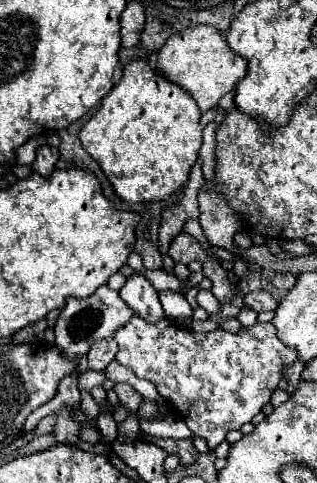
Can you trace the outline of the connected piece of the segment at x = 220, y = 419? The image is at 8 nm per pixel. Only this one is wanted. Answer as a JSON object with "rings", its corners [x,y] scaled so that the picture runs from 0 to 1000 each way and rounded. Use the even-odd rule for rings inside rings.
{"rings":[[[416,656],[360,694],[379,727],[366,747],[410,760],[435,781],[479,789],[498,814],[543,830],[612,901],[656,913],[662,930],[713,909],[713,896],[757,888],[795,872],[808,855],[852,830],[883,789],[896,756],[940,747],[927,723],[890,714],[858,669],[808,669],[757,689],[681,681],[669,689],[618,689],[606,681],[555,681],[530,660],[473,673]]]}

